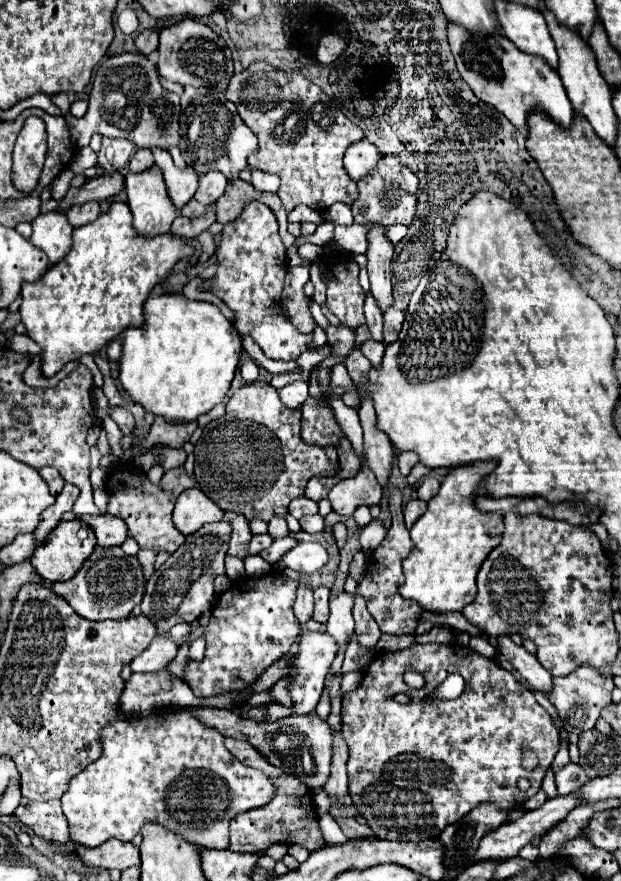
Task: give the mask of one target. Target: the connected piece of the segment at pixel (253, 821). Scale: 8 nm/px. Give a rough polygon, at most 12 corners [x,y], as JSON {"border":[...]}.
{"border":[[226,738],[242,764],[266,770],[276,796],[230,822],[230,850],[274,842],[310,852],[324,838],[312,792],[248,742]]}

